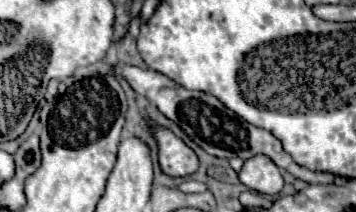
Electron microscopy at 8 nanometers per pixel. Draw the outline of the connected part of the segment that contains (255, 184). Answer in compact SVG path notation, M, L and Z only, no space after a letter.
M264 154L248 158L238 172L238 180L260 194L278 194L284 186L280 168Z

